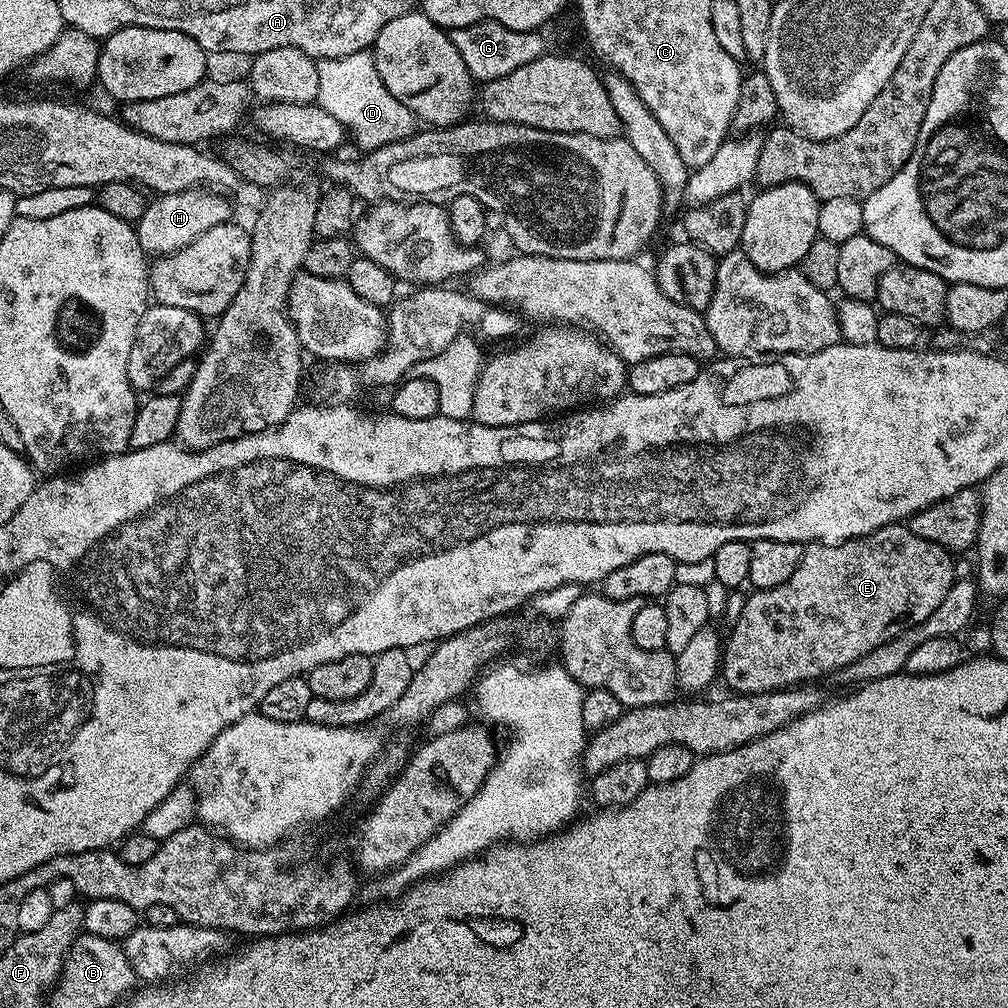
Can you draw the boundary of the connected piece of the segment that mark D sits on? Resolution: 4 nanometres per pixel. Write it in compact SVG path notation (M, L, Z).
M364 49L358 54L340 59L324 59L316 63L318 70L318 94L320 108L332 114L352 136L361 151L372 151L382 145L404 140L416 130L416 119L408 107L403 106L387 90L378 74L377 64L371 51Z

